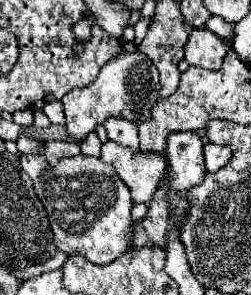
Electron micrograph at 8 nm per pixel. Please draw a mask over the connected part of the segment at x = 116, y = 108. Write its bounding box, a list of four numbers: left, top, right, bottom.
[62,52,158,140]

